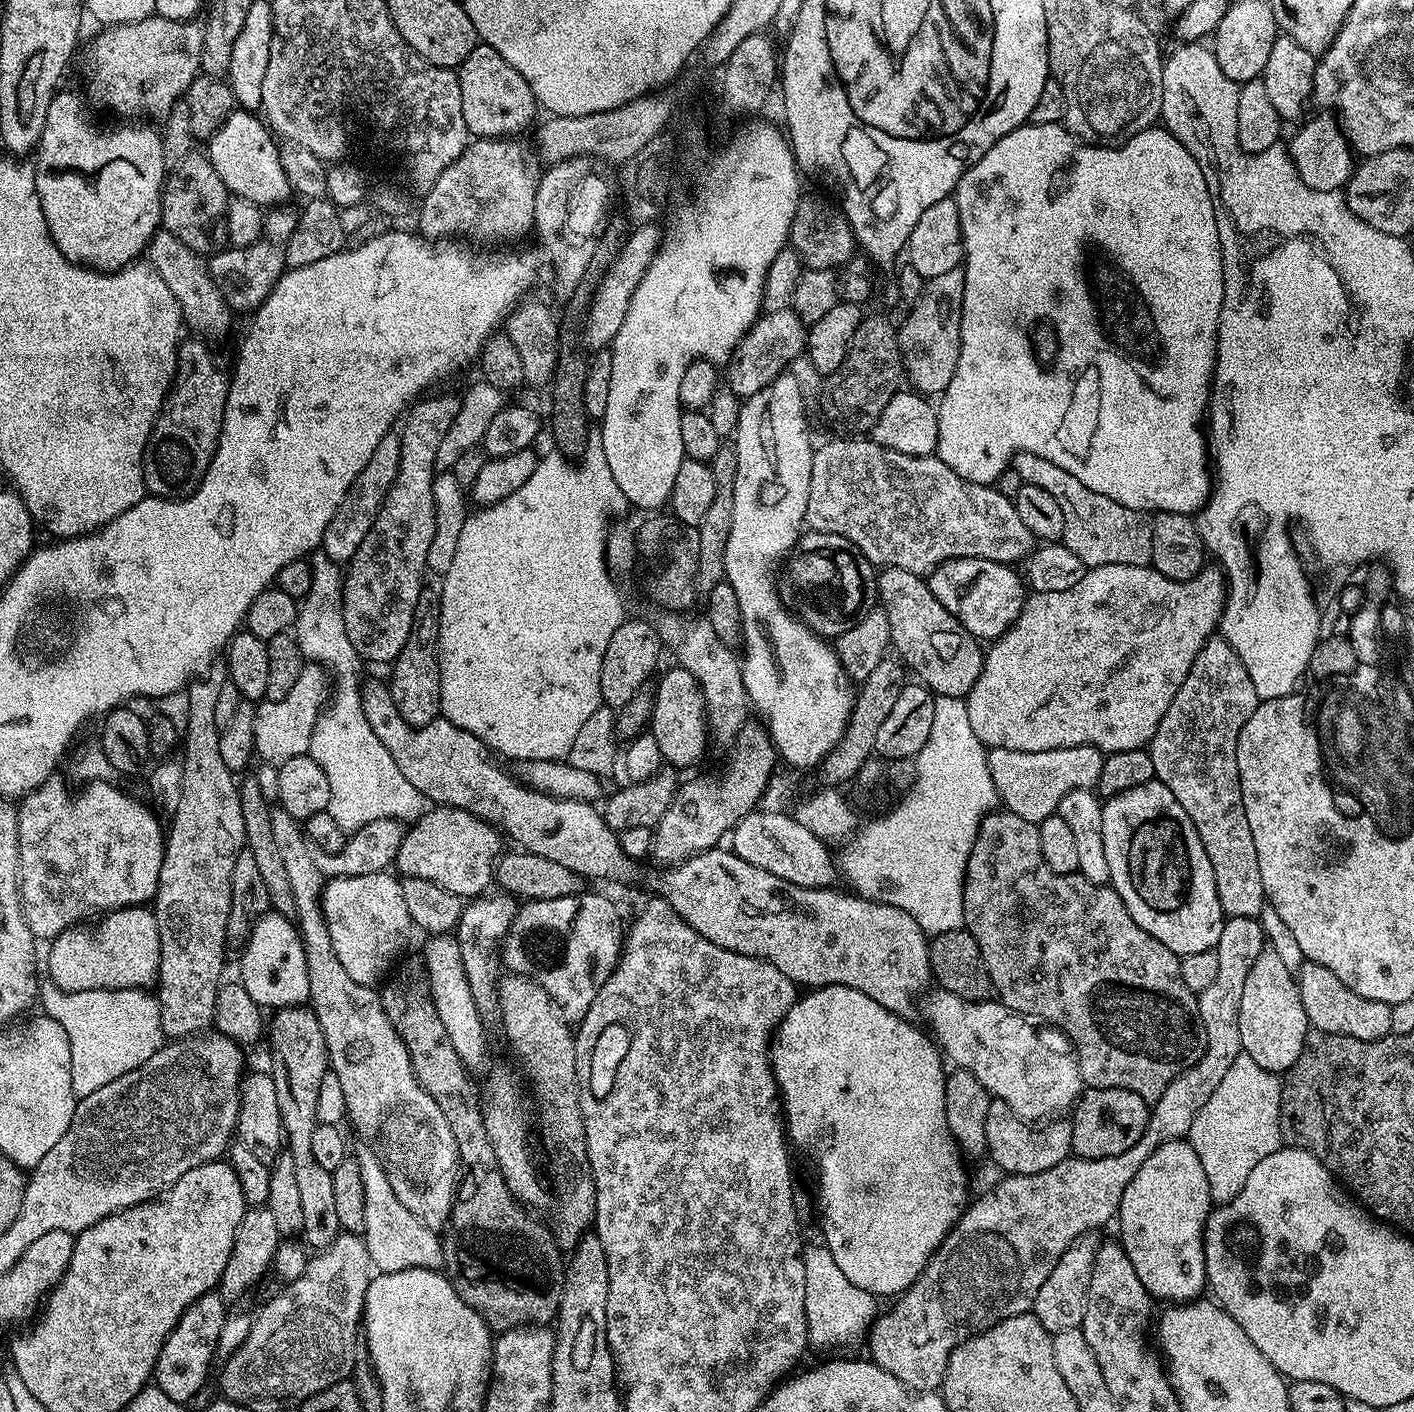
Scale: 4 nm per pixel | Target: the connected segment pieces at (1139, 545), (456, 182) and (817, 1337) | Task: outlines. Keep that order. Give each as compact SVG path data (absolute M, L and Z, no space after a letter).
M1017 452L1014 471L1024 479L1025 484L1038 486L1058 498L1064 519L1062 542L1067 548L1074 550L1078 558L1082 558L1085 566L1151 565L1152 525L1145 513L1136 512L1130 506L1122 506L1114 502L1114 498L1106 498L1106 494L1090 490L1090 486L1082 486L1082 482L1078 482L1074 474L1062 470L1062 466L1054 466L1054 462L1046 462L1046 458L1038 458L1038 454Z
M476 138L423 193L419 231L428 238L456 238L467 232L493 236L496 240L520 240L533 231L535 190L542 173L539 161L528 154L528 148L516 138Z
M823 1246L807 1249L806 1267L806 1322L808 1323L808 1343L825 1344L832 1348L835 1344L844 1344L851 1336L856 1336L860 1331L867 1329L877 1315L877 1301L866 1290L858 1290L846 1274L834 1262L834 1254Z

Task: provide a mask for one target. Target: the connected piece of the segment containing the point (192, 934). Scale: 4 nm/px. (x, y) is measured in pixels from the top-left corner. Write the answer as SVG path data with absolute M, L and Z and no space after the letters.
M213 663L199 678L189 683L189 718L182 731L182 757L184 769L180 800L174 805L176 813L172 825L167 825L164 841L164 861L160 867L160 888L154 897L154 911L160 939L160 975L158 977L158 1003L160 1028L165 1037L182 1040L213 1027L216 1018L216 995L224 976L224 952L226 953L226 926L232 905L232 871L236 855L245 847L242 803L239 802L237 777L222 762L218 754L220 727L214 722L214 709L218 690L226 683L223 663Z

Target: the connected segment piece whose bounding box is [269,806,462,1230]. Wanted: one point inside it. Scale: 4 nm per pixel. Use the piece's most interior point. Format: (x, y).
(396, 1117)

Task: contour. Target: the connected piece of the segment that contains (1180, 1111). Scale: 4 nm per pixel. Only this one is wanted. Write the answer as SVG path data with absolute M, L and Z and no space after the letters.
M1227 917L1222 930L1222 938L1216 943L1218 954L1218 975L1214 977L1211 986L1199 993L1200 1017L1204 1023L1204 1032L1208 1035L1208 1045L1202 1058L1192 1068L1187 1068L1151 1105L1148 1114L1148 1125L1130 1150L1117 1156L1101 1160L1081 1160L1069 1158L1058 1162L1058 1166L1050 1166L1050 1170L1042 1170L1042 1174L1029 1176L1005 1175L989 1192L973 1199L965 1207L960 1216L960 1223L948 1231L948 1236L936 1249L932 1259L928 1261L920 1277L908 1287L895 1301L896 1304L888 1313L877 1315L871 1325L872 1337L868 1340L868 1348L872 1363L882 1370L894 1374L898 1382L916 1394L932 1394L943 1385L944 1371L948 1359L962 1341L969 1336L997 1324L1000 1320L1014 1318L1023 1312L1032 1312L1032 1304L1038 1298L1038 1290L1042 1290L1042 1282L1050 1278L1050 1270L1058 1266L1062 1254L1066 1254L1069 1246L1079 1236L1089 1235L1092 1228L1100 1228L1108 1219L1115 1217L1120 1210L1122 1194L1126 1194L1126 1186L1130 1186L1130 1178L1138 1174L1138 1169L1158 1146L1166 1146L1166 1142L1174 1142L1187 1137L1194 1118L1198 1118L1198 1110L1206 1106L1210 1094L1218 1090L1218 1082L1222 1082L1226 1070L1230 1070L1230 1062L1242 1054L1240 1047L1240 1031L1238 1030L1238 1006L1242 1002L1242 986L1246 986L1246 974L1250 974L1250 966L1258 962L1258 954L1266 947L1266 937L1259 919Z

